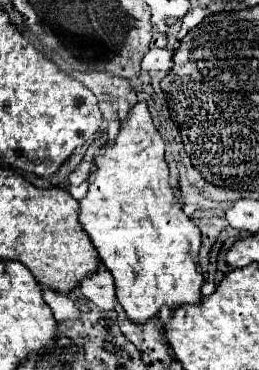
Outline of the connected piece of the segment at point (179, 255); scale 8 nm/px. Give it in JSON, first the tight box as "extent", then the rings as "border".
{"extent":[81,103,203,323],"border":[[[135,103],[129,109],[127,119],[121,121],[119,135],[111,145],[105,145],[95,155],[95,171],[87,179],[89,189],[81,199],[81,225],[91,237],[101,263],[111,271],[115,279],[117,299],[127,311],[127,317],[135,323],[145,323],[155,317],[163,305],[175,309],[185,303],[199,303],[203,275],[197,265],[201,247],[201,231],[183,213],[169,185],[169,165],[165,161],[165,143],[149,115],[147,103]]]}

